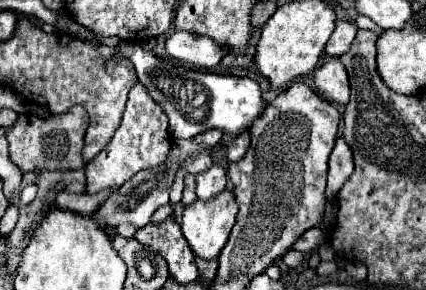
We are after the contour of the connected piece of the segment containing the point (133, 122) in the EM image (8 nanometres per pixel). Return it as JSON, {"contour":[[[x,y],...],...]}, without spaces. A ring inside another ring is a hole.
{"contour":[[[137,82],[129,92],[129,100],[127,100],[121,126],[117,128],[109,144],[85,166],[87,192],[97,194],[111,186],[119,188],[127,180],[131,180],[139,170],[163,164],[167,160],[171,144],[173,144],[173,138],[169,136],[169,124],[167,124],[165,112],[161,112],[159,104],[153,104],[153,100],[149,100],[149,94]]]}

